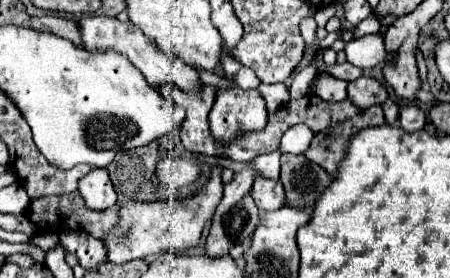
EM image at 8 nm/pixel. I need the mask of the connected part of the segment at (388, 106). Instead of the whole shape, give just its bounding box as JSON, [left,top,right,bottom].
[382,98,400,124]

